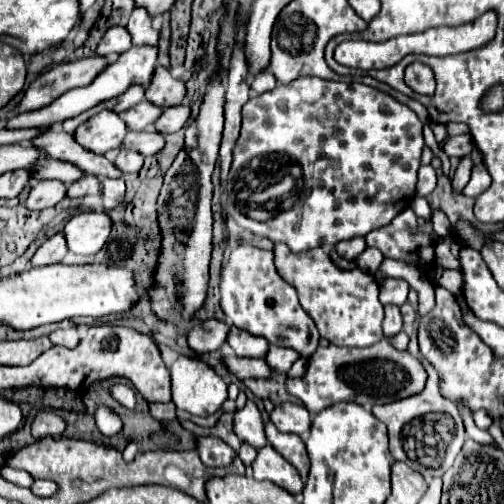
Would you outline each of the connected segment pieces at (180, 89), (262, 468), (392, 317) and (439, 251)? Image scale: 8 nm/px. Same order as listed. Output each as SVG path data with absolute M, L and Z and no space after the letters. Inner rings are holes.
M158 66L152 78L152 84L146 90L146 100L150 100L160 108L182 104L186 100L186 86L182 80L172 78L168 68Z
M268 444L258 450L256 460L252 462L252 476L256 480L270 480L290 494L298 494L304 488L296 468L288 460L280 458L280 454L276 454L276 450Z
M386 304L386 306L384 306L384 314L386 314L386 316L384 316L384 324L382 324L384 336L390 338L390 336L394 336L396 332L402 330L400 308L398 308L398 306L392 306L392 304Z
M444 238L440 244L435 246L435 261L437 265L441 265L443 268L460 270L461 264L451 253L450 240Z

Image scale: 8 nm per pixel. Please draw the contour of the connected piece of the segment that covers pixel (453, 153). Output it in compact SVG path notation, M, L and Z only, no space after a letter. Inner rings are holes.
M463 134L459 136L448 136L442 144L442 150L448 154L449 157L465 157L470 154L470 150L474 148L472 136L470 134Z

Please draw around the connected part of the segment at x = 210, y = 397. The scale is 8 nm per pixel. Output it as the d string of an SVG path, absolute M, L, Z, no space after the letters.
M180 354L170 366L172 372L172 400L176 408L194 416L214 414L228 398L226 382L212 366L196 356Z

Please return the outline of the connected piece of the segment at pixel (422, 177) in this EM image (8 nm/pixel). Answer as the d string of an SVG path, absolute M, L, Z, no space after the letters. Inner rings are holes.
M420 166L416 196L428 196L436 188L436 172L432 166Z

